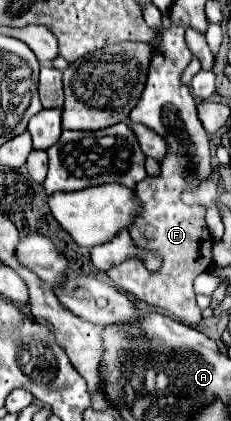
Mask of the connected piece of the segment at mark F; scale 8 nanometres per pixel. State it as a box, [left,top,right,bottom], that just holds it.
[105,24,213,324]

